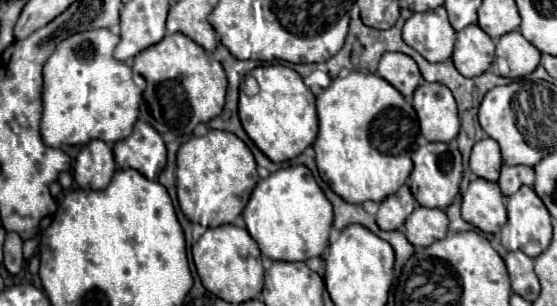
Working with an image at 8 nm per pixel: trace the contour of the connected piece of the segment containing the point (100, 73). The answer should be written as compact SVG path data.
M106 28L80 32L62 40L56 52L48 58L42 72L44 74L44 94L42 94L44 112L42 112L42 122L40 122L40 130L42 130L42 138L46 146L52 146L52 148L82 146L82 144L88 144L90 140L102 140L108 146L112 146L114 142L130 136L132 126L138 118L138 108L143 100L146 81L142 76L135 75L124 62L114 60L112 52L118 40L120 38Z

